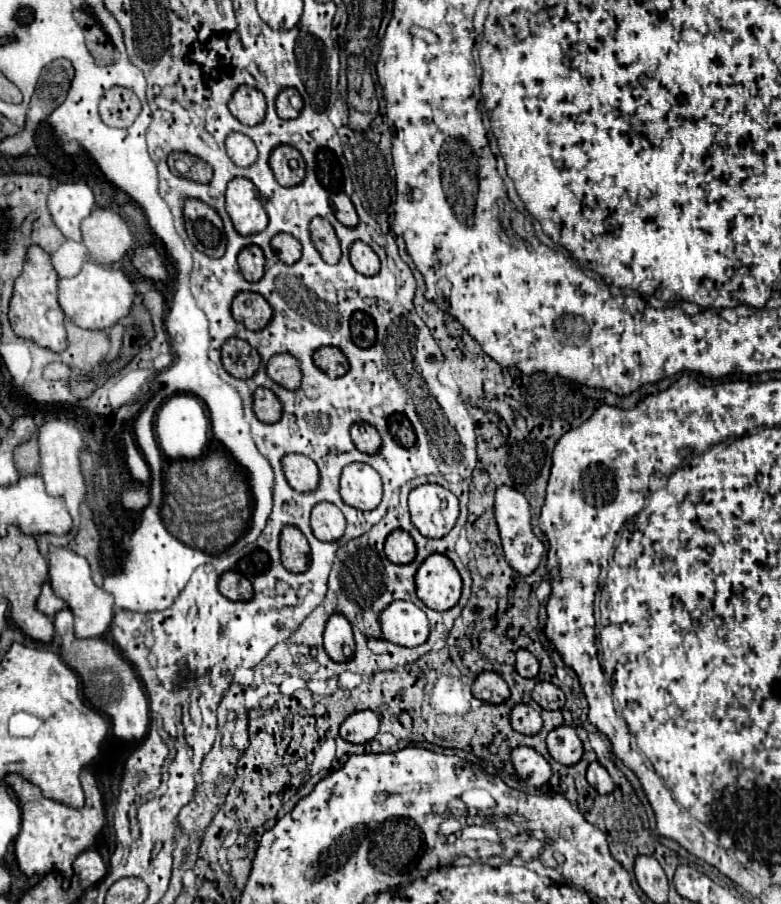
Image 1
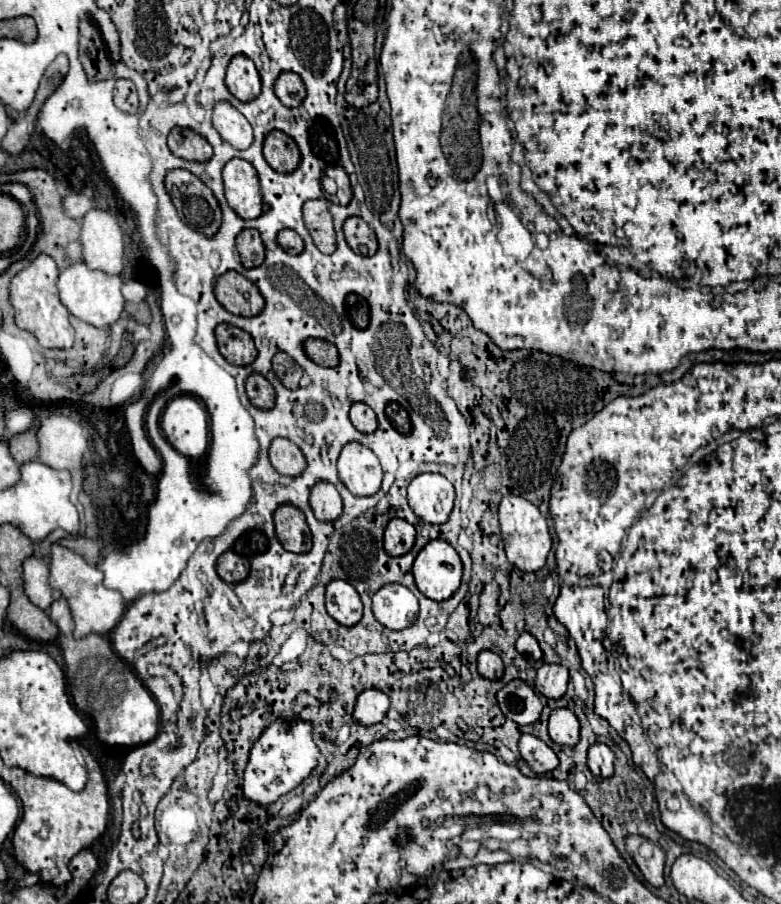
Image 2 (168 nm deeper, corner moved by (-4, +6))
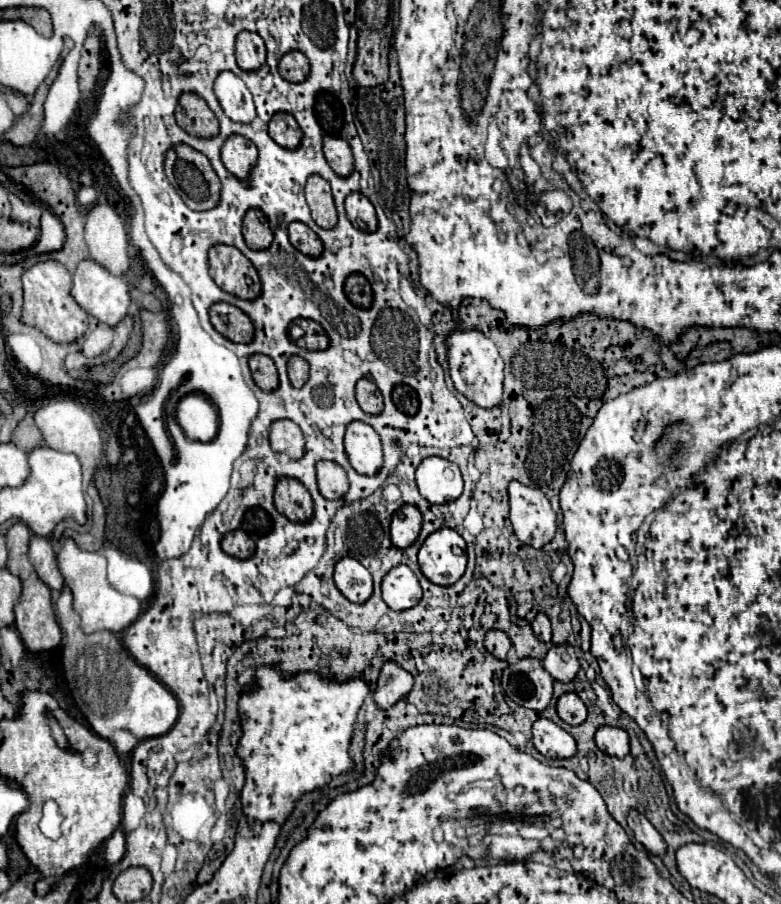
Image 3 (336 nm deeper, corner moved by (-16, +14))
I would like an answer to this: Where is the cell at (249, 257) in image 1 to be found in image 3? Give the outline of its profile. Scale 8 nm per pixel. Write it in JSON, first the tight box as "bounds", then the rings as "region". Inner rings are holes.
{"bounds":[244,210,272,250],"region":[[[250,210],[244,216],[244,240],[248,244],[248,248],[252,250],[266,250],[272,244],[272,230],[268,226],[268,218],[260,212],[260,210]]]}

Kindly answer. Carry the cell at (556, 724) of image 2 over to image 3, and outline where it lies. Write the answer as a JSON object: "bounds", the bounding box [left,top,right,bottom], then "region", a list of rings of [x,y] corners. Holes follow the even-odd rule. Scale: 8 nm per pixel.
{"bounds":[556,692,588,726],"region":[[[572,692],[562,694],[556,708],[558,708],[558,716],[570,726],[580,726],[588,716],[584,702],[578,698],[578,694],[572,694]]]}

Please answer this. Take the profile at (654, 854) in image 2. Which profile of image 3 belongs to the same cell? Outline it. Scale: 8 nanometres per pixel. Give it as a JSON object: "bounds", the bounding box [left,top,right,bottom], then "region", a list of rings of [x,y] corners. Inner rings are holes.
{"bounds":[628,810,668,856],"region":[[[630,810],[630,814],[628,814],[628,826],[630,826],[634,838],[636,838],[648,852],[652,852],[652,854],[656,854],[656,856],[664,856],[664,854],[666,854],[668,846],[666,846],[664,838],[660,836],[660,832],[658,832],[642,814],[638,814],[636,810]]]}

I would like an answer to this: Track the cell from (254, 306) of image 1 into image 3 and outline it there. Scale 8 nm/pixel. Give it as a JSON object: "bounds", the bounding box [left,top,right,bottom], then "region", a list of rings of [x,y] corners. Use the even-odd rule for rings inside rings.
{"bounds":[210,244,262,300],"region":[[[218,244],[210,250],[210,274],[224,292],[240,300],[254,300],[262,292],[256,268],[234,246]]]}

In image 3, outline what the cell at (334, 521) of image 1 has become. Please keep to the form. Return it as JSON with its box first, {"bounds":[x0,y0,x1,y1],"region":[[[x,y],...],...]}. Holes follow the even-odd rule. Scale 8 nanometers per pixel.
{"bounds":[316,462,350,500],"region":[[[318,462],[316,474],[318,474],[320,494],[326,500],[340,500],[350,488],[344,468],[336,462]]]}

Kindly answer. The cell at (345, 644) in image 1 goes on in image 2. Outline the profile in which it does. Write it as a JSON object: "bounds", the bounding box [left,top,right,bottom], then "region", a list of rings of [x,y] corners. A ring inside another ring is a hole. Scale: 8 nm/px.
{"bounds":[326,580,362,626],"region":[[[332,580],[326,586],[326,610],[338,624],[352,626],[360,622],[362,600],[350,582]]]}

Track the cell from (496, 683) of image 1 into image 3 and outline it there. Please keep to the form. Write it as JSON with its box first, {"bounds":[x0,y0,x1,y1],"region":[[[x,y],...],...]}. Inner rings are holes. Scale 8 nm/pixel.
{"bounds":[484,630,512,660],"region":[[[490,630],[484,638],[484,646],[488,648],[488,652],[492,652],[492,656],[496,656],[498,660],[506,660],[506,654],[508,650],[512,648],[510,644],[510,638],[500,632],[500,630]]]}

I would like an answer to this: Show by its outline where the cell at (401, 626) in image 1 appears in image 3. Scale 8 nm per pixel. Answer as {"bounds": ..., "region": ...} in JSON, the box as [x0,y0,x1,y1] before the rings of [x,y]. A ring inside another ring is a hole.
{"bounds":[382,564,420,612],"region":[[[404,564],[392,568],[382,580],[382,600],[388,608],[396,612],[414,608],[420,602],[420,596],[420,582],[414,576],[414,572]]]}

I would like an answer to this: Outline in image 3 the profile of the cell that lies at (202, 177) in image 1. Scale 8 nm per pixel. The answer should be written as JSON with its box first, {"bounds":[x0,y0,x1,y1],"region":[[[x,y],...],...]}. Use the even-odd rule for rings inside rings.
{"bounds":[176,94,218,138],"region":[[[182,94],[176,108],[176,122],[194,138],[212,138],[218,130],[218,120],[206,102],[194,94]]]}

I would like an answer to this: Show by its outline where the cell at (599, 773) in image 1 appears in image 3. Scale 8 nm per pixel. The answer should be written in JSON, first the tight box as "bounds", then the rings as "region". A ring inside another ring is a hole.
{"bounds":[596,726,630,758],"region":[[[602,726],[596,732],[596,746],[614,758],[626,758],[630,754],[628,734],[622,728],[614,726]]]}

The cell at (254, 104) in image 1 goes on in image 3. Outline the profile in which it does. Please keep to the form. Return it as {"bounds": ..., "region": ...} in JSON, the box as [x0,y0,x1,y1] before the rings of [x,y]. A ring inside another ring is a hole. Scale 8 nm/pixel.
{"bounds":[236,32,266,72],"region":[[[240,32],[236,38],[236,62],[246,72],[254,72],[262,68],[266,60],[266,48],[258,34],[254,32]]]}

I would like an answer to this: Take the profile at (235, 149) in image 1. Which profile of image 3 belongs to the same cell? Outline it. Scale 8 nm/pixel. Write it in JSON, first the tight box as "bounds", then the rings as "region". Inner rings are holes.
{"bounds":[214,72,256,124],"region":[[[220,72],[214,82],[214,94],[224,114],[240,124],[252,124],[256,118],[256,106],[246,84],[232,72]]]}

